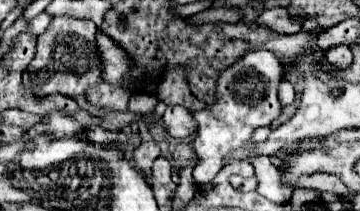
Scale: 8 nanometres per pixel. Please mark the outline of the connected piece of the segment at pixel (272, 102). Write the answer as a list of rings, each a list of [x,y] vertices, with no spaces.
[[[246,50],[238,62],[224,68],[216,82],[216,100],[212,106],[202,110],[194,110],[192,116],[198,122],[194,150],[200,158],[198,166],[194,168],[194,180],[198,184],[212,182],[214,176],[224,168],[224,158],[240,148],[247,148],[253,152],[252,134],[260,126],[272,124],[282,110],[278,100],[278,84],[284,78],[284,68],[280,60],[268,50]]]

